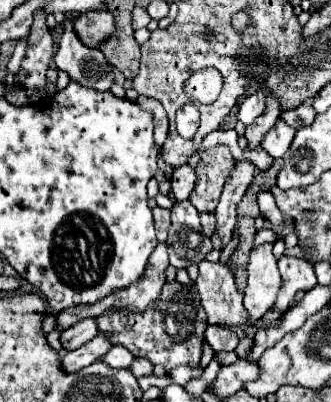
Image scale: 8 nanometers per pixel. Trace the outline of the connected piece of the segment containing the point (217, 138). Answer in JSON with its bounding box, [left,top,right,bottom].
[202,129,244,159]

